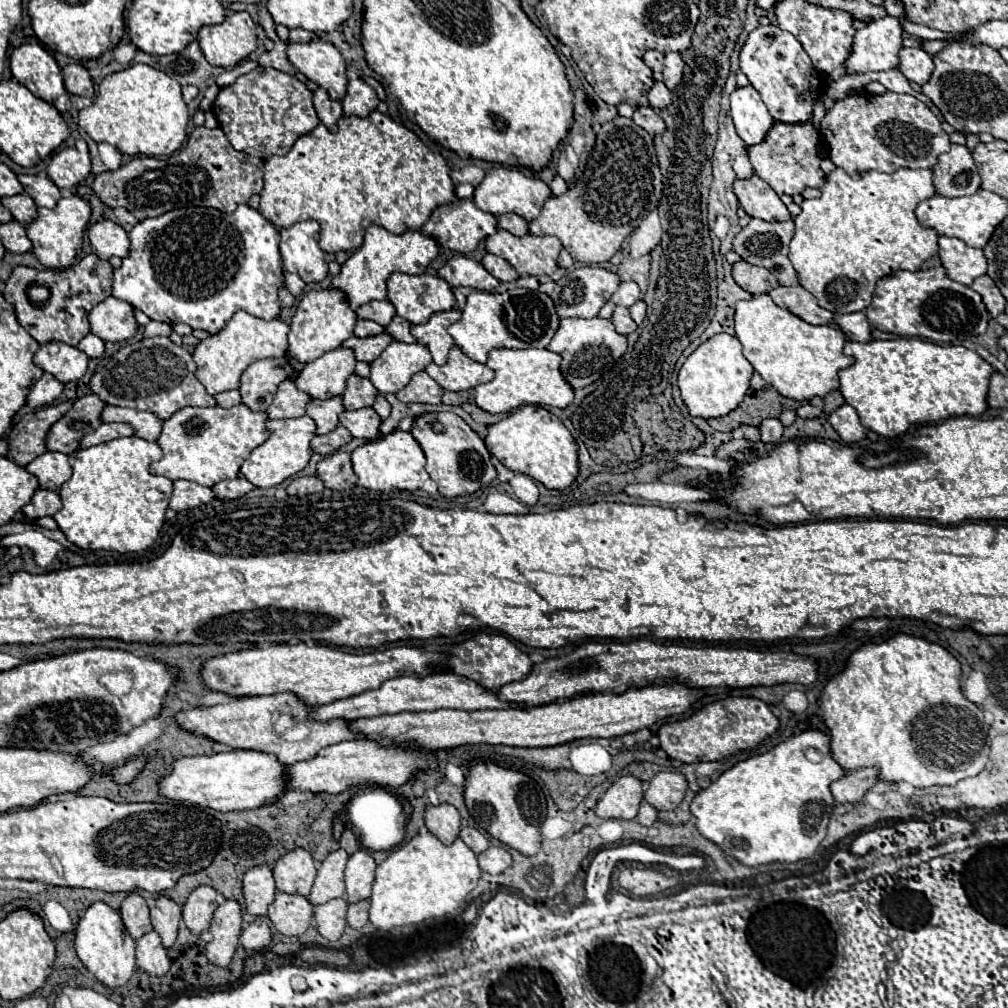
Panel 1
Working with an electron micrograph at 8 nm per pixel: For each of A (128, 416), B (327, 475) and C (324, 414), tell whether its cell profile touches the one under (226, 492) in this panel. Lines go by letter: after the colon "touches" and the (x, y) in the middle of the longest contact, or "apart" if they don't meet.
A: apart
B: apart
C: apart

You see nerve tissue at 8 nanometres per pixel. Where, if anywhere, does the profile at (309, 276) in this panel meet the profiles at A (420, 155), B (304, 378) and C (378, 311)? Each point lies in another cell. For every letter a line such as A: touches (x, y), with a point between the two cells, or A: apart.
A: touches (318, 234)
B: apart
C: apart

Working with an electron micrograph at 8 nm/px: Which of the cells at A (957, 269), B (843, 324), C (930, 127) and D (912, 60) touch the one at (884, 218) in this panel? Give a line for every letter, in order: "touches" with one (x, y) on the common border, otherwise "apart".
A: touches (937, 245)
B: touches (849, 312)
C: touches (880, 171)
D: apart

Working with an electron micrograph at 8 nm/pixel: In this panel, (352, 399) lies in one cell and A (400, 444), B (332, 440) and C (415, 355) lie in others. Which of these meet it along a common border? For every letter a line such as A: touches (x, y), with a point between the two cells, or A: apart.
A: apart
B: apart
C: touches (373, 385)

